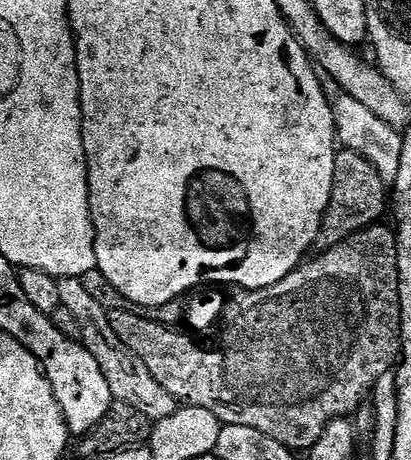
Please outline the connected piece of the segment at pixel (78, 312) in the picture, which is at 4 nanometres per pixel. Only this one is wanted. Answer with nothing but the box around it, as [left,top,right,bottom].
[58,279,179,421]

